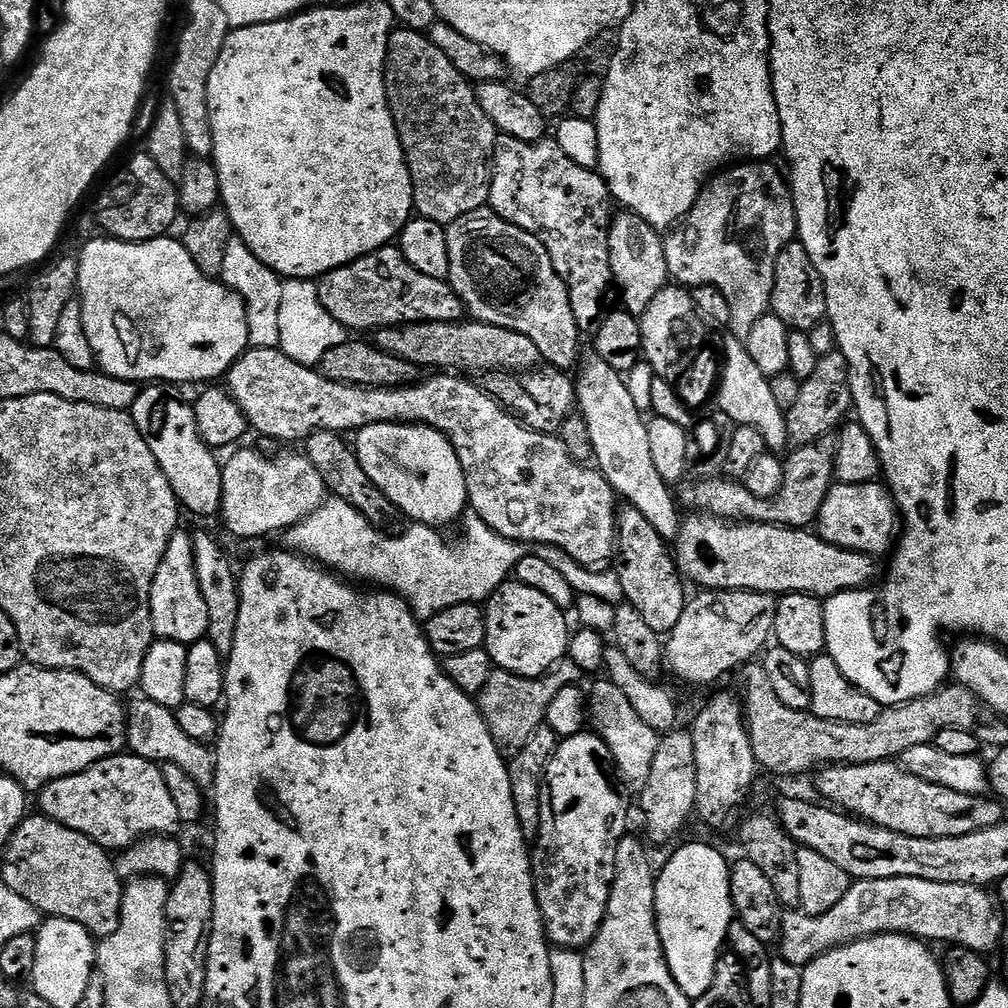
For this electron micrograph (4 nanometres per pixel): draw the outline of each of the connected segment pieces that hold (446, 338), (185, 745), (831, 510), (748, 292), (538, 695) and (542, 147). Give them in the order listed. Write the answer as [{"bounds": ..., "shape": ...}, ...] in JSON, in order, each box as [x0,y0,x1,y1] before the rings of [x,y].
[{"bounds":[374,320,541,374],"shape":[[[419,320],[417,324],[401,324],[398,328],[381,328],[375,333],[375,336],[374,344],[377,348],[382,349],[386,354],[396,355],[400,359],[405,359],[406,362],[416,364],[420,370],[426,370],[426,368],[432,368],[428,370],[455,370],[460,374],[472,374],[468,372],[480,372],[479,374],[489,372],[531,372],[541,363],[538,346],[534,346],[534,342],[530,342],[530,338],[526,338],[526,334],[518,334],[518,330],[506,330],[502,326],[490,326],[479,322],[461,322],[458,320],[454,322],[430,322],[429,320]]]},{"bounds":[127,698,216,790],"shape":[[[137,698],[131,705],[127,705],[128,713],[128,743],[127,751],[133,756],[141,756],[147,760],[155,760],[157,764],[173,764],[181,770],[186,770],[194,782],[198,782],[200,787],[208,790],[216,782],[216,757],[213,749],[207,744],[194,742],[178,726],[178,718],[173,709],[166,706],[158,706],[158,702]]]},{"bounds":[814,482,902,558],"shape":[[[866,482],[858,486],[833,483],[826,494],[826,502],[822,502],[822,510],[814,528],[820,539],[830,546],[881,558],[880,556],[887,557],[893,551],[902,531],[902,521],[896,499],[883,483]]]},{"bounds":[663,162,798,341],"shape":[[[740,162],[735,166],[725,167],[723,170],[715,173],[708,183],[704,185],[704,189],[700,192],[700,197],[696,199],[694,206],[689,210],[687,216],[663,237],[664,257],[666,258],[669,277],[680,286],[713,284],[715,288],[722,290],[722,295],[726,297],[726,303],[730,305],[730,318],[732,319],[730,325],[731,335],[737,336],[742,341],[750,338],[750,329],[754,326],[754,322],[758,322],[758,318],[769,315],[772,307],[772,291],[774,290],[774,266],[778,262],[778,254],[785,246],[793,243],[798,236],[796,230],[796,204],[792,200],[789,177],[785,173],[783,176],[774,165],[775,163],[772,162]]]},{"bounds":[478,658,582,758],"shape":[[[567,658],[559,660],[548,672],[542,673],[537,680],[531,680],[525,676],[515,676],[509,672],[493,671],[492,676],[486,682],[486,686],[480,691],[478,703],[480,712],[488,712],[484,720],[498,746],[505,757],[511,758],[530,742],[530,734],[538,730],[545,723],[547,706],[557,696],[558,692],[568,685],[579,685],[582,674],[578,666]]]},{"bounds":[488,135,614,330],"shape":[[[497,135],[492,159],[488,204],[506,222],[539,236],[566,282],[574,318],[582,330],[592,330],[605,315],[608,287],[613,287],[608,232],[614,219],[614,201],[599,171],[578,166],[555,138],[536,144]]]}]

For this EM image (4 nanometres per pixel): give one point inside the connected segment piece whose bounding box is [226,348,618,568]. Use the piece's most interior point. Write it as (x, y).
(525, 485)

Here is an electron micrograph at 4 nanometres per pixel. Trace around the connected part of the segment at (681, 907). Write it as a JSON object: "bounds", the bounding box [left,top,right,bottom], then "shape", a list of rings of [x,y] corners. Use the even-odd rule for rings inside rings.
{"bounds":[656,844,734,1002],"shape":[[[684,844],[668,860],[668,865],[659,869],[656,877],[656,929],[662,942],[666,962],[674,982],[695,1002],[710,990],[716,973],[716,963],[728,939],[728,928],[734,921],[730,898],[730,860],[708,844]]]}

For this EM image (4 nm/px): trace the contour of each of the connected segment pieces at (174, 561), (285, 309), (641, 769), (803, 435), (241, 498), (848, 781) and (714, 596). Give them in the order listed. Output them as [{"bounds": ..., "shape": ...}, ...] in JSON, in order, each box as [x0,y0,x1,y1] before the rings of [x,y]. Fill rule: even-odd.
[{"bounds":[150,530,208,644],"shape":[[[178,530],[166,546],[162,566],[154,574],[154,586],[150,590],[150,614],[152,630],[159,639],[173,640],[179,644],[193,644],[208,634],[208,615],[202,590],[198,586],[198,574],[194,570],[194,546],[192,536]]]},{"bounds":[278,280,348,368],"shape":[[[284,280],[278,326],[281,353],[284,352],[292,361],[298,363],[295,365],[304,368],[319,365],[326,352],[348,339],[348,330],[331,318],[322,306],[319,285],[313,280]]]},{"bounds":[587,678,661,790],"shape":[[[601,678],[589,689],[587,697],[587,719],[591,731],[602,738],[608,747],[608,756],[615,771],[633,790],[641,789],[650,776],[655,751],[658,750],[661,737],[642,718],[638,718],[638,710],[634,710],[625,695],[607,678]]]},{"bounds":[786,350,853,446],"shape":[[[838,350],[821,356],[818,366],[814,366],[814,374],[800,381],[794,406],[786,410],[789,441],[796,446],[817,444],[824,436],[835,433],[849,419],[853,408],[846,358]]]},{"bounds":[218,447,329,540],"shape":[[[237,447],[231,453],[233,456],[223,461],[222,502],[218,513],[219,519],[224,519],[225,526],[238,539],[252,540],[271,532],[283,533],[324,505],[329,495],[328,487],[307,456],[297,454],[285,460],[271,460],[252,448],[244,447]]]},{"bounds":[816,762,1005,838],"shape":[[[896,762],[829,766],[819,769],[816,778],[816,788],[825,796],[823,799],[829,805],[835,806],[845,813],[855,814],[859,819],[869,824],[876,824],[879,828],[889,828],[898,834],[906,834],[914,838],[965,836],[966,834],[974,834],[983,828],[994,828],[1005,819],[1005,805],[999,799],[991,798],[992,800],[988,800],[987,795],[962,794],[958,790],[950,790],[941,784],[926,782],[922,778],[910,774]]]},{"bounds":[666,590,777,684],"shape":[[[704,590],[685,603],[678,626],[666,636],[666,664],[688,684],[712,684],[727,672],[743,669],[773,639],[777,597],[767,592]]]}]

